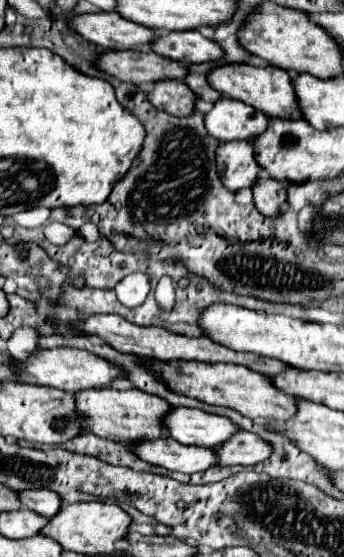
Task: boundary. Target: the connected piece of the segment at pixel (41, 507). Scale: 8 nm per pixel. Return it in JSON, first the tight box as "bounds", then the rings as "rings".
{"bounds":[17,489,61,519],"rings":[[[27,489],[27,491],[17,491],[17,493],[19,493],[19,501],[23,503],[23,507],[27,507],[47,519],[53,517],[61,507],[59,495],[55,495],[49,489]]]}

